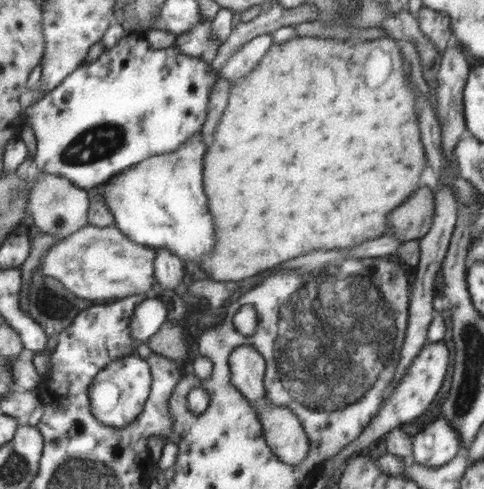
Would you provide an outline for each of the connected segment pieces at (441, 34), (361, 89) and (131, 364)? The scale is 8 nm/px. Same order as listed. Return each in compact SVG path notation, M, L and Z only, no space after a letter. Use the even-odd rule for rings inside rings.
M421 6L415 18L423 36L442 54L452 33L449 16L445 12L435 12L435 10L429 10L429 8Z
M387 34L373 40L355 41L352 39L337 41L335 38L322 36L304 36L294 37L289 42L273 44L259 65L247 73L247 76L244 76L239 83L231 86L227 110L224 110L223 118L219 121L219 126L215 128L217 130L215 142L208 147L208 152L205 155L205 192L209 194L209 204L227 206L225 202L229 202L235 206L213 208L213 218L217 222L217 250L213 250L213 254L209 254L209 258L205 258L205 262L201 262L201 268L213 280L239 282L239 280L257 276L265 270L271 270L285 260L303 256L307 252L313 252L319 248L351 248L359 242L365 242L369 238L383 234L385 232L385 216L415 190L417 174L423 168L423 148L419 144L417 114L413 110L411 88L416 90L404 72L399 43ZM361 68L369 68L369 72L367 72L367 76L363 76L363 80L361 80Z
M137 353L119 358L104 368L89 388L92 412L97 422L113 428L126 428L144 413L145 404L152 393L152 367L145 358Z

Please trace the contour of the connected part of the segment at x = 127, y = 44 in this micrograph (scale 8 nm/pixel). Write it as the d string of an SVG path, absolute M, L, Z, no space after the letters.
M125 33L114 47L105 50L94 62L85 62L39 103L26 109L38 141L34 161L42 173L57 174L81 189L93 190L125 168L140 165L153 156L177 152L189 138L200 134L216 80L215 70L200 57L182 54L176 46L157 49L143 35Z

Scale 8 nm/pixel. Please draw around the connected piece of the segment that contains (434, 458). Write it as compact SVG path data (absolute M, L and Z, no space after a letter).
M441 416L411 439L411 460L427 468L443 466L457 455L462 446L456 428Z

